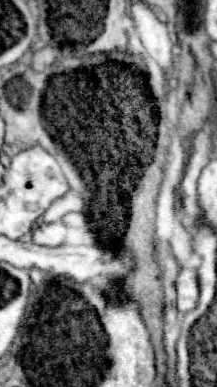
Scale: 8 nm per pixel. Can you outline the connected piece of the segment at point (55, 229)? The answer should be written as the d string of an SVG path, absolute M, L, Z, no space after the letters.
M56 221L52 225L40 225L34 229L34 243L36 245L56 247L56 245L62 245L64 239L66 239L66 227L62 221Z

